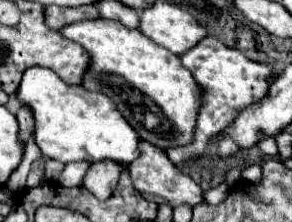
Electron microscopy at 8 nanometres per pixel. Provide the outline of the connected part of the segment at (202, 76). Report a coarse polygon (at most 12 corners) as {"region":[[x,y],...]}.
{"region":[[214,37],[180,59],[202,89],[194,141],[198,157],[246,105],[268,93],[272,67]]}

